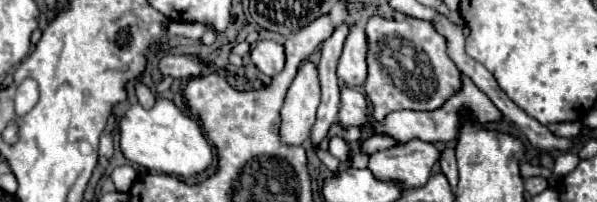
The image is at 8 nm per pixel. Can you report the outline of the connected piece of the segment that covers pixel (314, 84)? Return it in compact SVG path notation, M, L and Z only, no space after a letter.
M305 60L289 86L285 104L281 108L281 138L285 144L303 144L315 122L319 100L321 84L317 64Z

